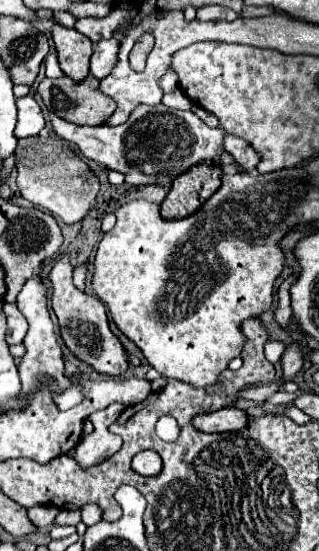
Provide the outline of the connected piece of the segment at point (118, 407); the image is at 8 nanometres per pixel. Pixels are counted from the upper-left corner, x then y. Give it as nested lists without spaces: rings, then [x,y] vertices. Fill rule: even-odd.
[[[112,403],[106,409],[90,415],[94,431],[80,439],[74,455],[74,459],[82,467],[92,467],[121,448],[121,437],[108,431],[108,425],[114,423],[122,411],[124,411],[122,403]]]

